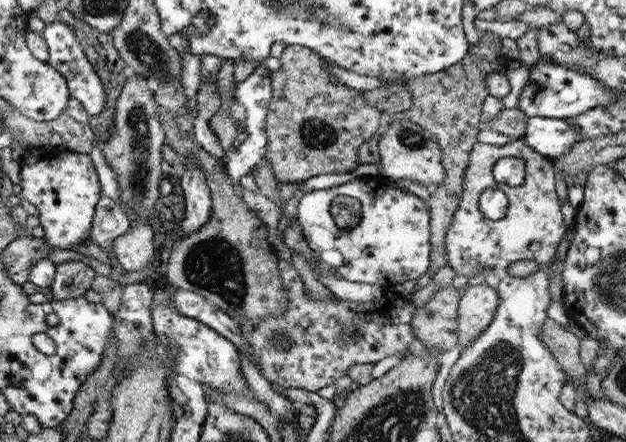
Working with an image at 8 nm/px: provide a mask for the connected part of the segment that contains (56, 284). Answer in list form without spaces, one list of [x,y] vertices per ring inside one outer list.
[[[64,262],[57,266],[49,301],[77,298],[89,289],[96,272],[83,262]]]

